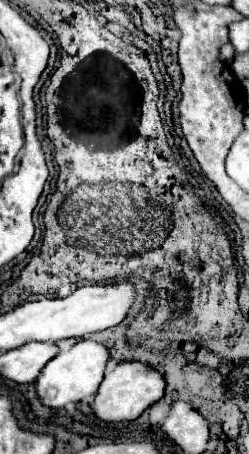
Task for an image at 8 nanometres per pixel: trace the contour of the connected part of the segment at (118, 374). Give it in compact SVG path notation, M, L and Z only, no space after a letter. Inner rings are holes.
M124 361L104 375L98 395L90 405L94 413L104 421L132 421L138 419L150 405L160 401L164 397L164 389L166 389L166 381L160 371L156 371L148 363Z

